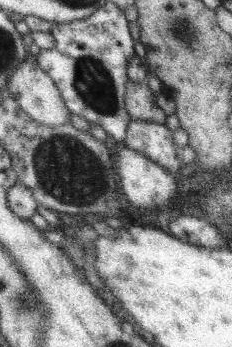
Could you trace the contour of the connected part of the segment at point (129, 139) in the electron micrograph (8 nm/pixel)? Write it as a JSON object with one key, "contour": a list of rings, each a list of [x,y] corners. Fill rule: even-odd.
{"contour":[[[138,119],[130,120],[122,143],[144,154],[172,175],[180,167],[184,167],[182,161],[178,159],[179,147],[173,144],[172,132],[164,124]]]}

